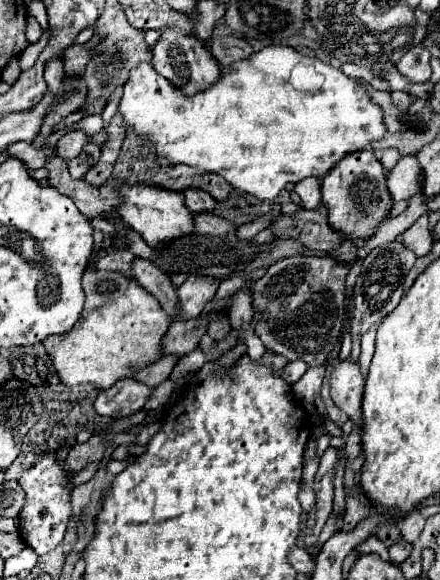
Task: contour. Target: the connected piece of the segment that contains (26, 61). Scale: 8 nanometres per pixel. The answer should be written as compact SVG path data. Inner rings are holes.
M47 29L47 31L41 35L41 39L39 39L37 43L31 43L31 45L21 53L21 57L19 57L19 65L21 65L21 69L29 69L29 67L35 63L35 59L37 59L39 53L43 51L43 47L47 45L50 34L51 30Z

